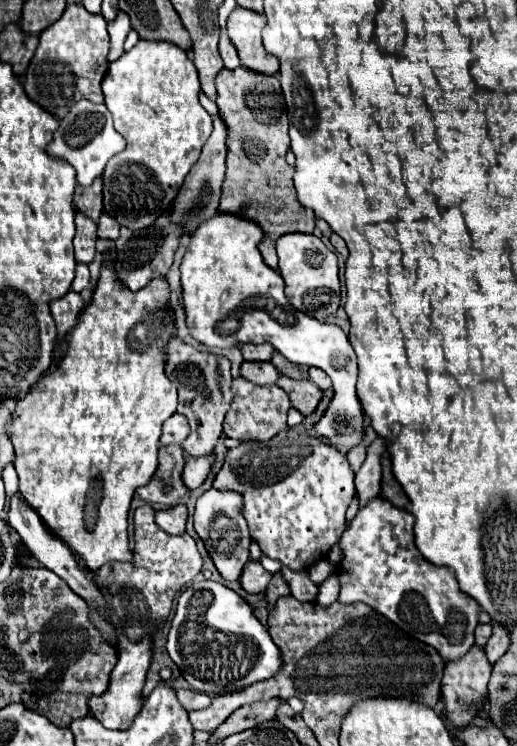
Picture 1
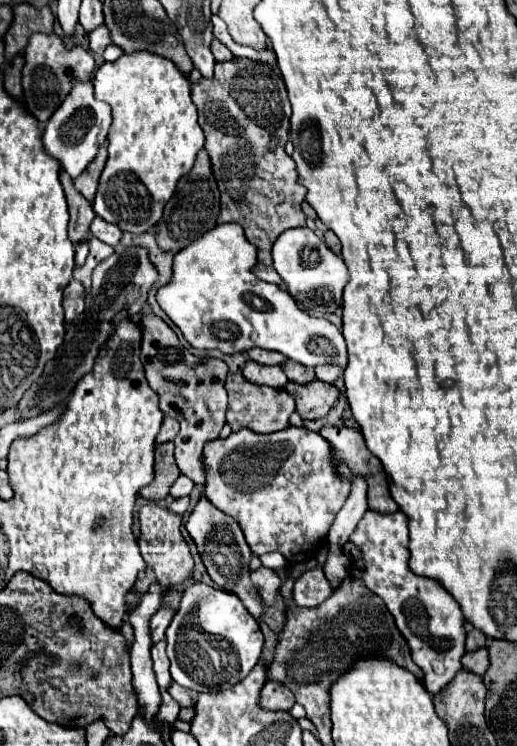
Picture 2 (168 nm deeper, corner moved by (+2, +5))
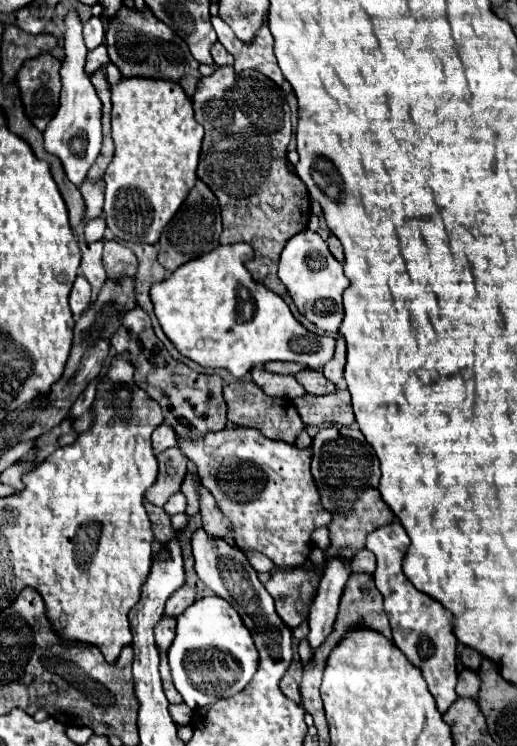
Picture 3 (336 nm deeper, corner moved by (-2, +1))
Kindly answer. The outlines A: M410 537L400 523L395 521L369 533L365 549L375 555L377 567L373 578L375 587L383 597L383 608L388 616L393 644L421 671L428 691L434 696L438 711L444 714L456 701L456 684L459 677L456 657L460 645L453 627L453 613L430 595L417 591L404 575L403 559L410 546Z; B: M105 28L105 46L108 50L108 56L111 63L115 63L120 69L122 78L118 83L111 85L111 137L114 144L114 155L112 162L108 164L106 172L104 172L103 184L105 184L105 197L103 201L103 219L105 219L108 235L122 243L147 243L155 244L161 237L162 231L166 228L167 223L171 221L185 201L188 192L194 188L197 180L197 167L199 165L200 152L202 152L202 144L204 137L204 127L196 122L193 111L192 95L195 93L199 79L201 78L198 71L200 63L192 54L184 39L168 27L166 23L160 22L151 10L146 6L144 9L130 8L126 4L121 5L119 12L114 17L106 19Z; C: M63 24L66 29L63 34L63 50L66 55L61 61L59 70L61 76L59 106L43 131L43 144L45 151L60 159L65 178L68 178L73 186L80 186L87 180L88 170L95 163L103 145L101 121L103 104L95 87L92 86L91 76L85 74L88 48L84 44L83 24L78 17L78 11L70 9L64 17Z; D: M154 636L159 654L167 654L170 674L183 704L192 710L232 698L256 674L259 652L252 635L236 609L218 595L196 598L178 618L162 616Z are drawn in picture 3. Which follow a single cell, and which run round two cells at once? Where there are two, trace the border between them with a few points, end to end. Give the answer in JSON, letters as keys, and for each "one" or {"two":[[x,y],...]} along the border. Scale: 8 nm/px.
{"A":"one","B":{"two":[[122,78],[156,77],[168,79],[177,82],[184,92],[191,97]]},"C":"one","D":{"two":[[177,618],[173,639],[166,651],[167,653]]}}

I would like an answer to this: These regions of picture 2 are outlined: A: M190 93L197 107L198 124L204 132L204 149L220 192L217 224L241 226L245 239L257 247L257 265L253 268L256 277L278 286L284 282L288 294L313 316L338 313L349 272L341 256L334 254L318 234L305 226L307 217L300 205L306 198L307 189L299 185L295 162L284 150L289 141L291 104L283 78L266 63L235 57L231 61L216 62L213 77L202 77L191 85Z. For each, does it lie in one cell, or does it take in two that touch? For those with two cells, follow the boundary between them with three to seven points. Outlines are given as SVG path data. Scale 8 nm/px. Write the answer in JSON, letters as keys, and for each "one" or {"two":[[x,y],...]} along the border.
{"A":{"two":[[305,226],[287,228],[271,246],[272,266],[283,281]]}}

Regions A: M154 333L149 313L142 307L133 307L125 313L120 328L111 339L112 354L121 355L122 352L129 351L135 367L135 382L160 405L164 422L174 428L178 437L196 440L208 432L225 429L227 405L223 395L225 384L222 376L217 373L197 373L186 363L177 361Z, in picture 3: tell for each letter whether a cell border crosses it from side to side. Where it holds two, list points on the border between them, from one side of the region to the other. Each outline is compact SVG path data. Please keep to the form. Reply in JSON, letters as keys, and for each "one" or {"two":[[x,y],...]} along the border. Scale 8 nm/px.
{"A":"one"}

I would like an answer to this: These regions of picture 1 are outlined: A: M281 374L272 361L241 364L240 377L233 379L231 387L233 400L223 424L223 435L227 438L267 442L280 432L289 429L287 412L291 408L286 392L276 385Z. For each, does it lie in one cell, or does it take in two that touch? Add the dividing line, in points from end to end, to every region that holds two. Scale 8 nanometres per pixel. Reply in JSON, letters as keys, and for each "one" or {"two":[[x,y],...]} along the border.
{"A":{"two":[[240,377],[254,383],[275,384]]}}

